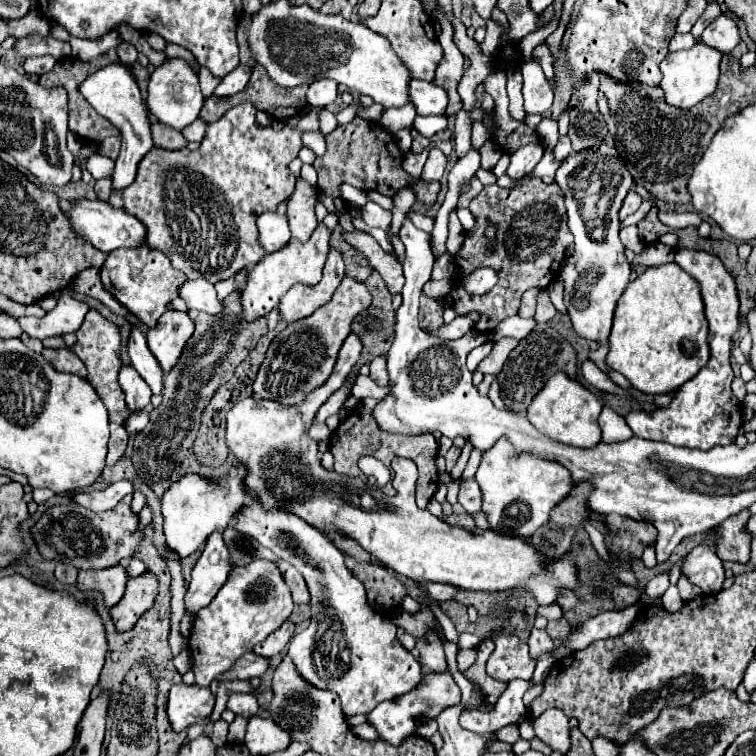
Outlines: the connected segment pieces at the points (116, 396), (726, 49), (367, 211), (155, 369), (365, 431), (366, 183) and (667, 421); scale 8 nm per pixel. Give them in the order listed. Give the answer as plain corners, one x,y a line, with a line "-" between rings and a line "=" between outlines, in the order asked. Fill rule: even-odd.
90,310
80,326
80,330
76,332
78,342
76,346
72,346
72,350
76,352
76,356
82,358
82,362
86,364
88,376
86,380
94,386
96,394
100,396
100,400
104,402
106,410
108,410
108,418
110,418
110,440
108,440
108,456
106,456
106,464
112,466
114,462
118,462
118,458
124,454
126,444
128,444
128,432
124,430
122,422
124,418
130,416
130,410
124,402
124,392
120,390
118,384
118,372
120,372
120,330
108,322
104,316
100,316
96,310
=
724,14
720,18
716,18
702,34
702,42
706,46
714,46
716,50
720,50
722,54
730,54
738,42
740,42
740,34
738,34
738,26
732,18
726,18
=
368,202
364,208
362,208
362,218
368,226
378,226
382,230
388,230
390,228
390,220
392,220
392,214
384,208
380,208
378,204
374,202
=
132,324
130,330
130,340
128,340
128,356
130,356
130,366
146,380
150,386
152,394
162,392
162,382
164,382
164,372
152,352
146,346
146,336
140,330
140,326
=
364,398
360,404
340,422
336,432
330,438
330,452
334,456
334,470
340,474
360,477
367,482
367,477
358,467
357,460
360,456
374,456
378,460
384,460
384,464
391,468
390,463
394,456
410,458
418,466
418,480
416,480
416,504
420,508
426,508
426,504
432,500
436,488
438,488
438,470
436,470
436,454
438,444
432,434
418,434
418,436
406,436
406,434
388,434
386,430
380,430
376,426
376,420
372,420
372,410
378,400
=
354,118
350,124
338,126
334,132
326,134
328,150
324,156
318,156
314,160
314,168
318,172
318,190
326,190
328,184
352,184
356,188
368,188
376,190
384,196
396,196
400,190
410,188
416,194
416,202
422,202
424,206
432,206
436,202
436,196
440,192
440,182
420,182
420,178
408,178
402,168
404,154
396,148
392,136
378,126
366,122
364,118
=
676,250
674,262
682,270
686,270
692,278
696,278
696,282
700,284
700,294
704,300
704,314
708,320
710,360
692,380
688,380
674,394
668,406
658,408
654,412
634,410
626,416
626,422
632,428
634,436
638,438
660,440
660,442
668,442
668,444
684,446
684,448
708,450
718,444
724,446
724,444
734,442
742,426
744,408
740,406
740,400
730,390
730,382
734,378
734,372
730,366
730,348
732,348
732,334
740,326
740,320
738,320
740,302
738,302
734,278
722,266
720,258
708,252
698,252
698,250

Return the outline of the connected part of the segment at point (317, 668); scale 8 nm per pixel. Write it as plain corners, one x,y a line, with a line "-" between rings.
254,502
252,508
244,508
240,514
236,514
236,530
242,534
248,534
256,538
262,546
272,550
276,558
296,566
300,574
304,576
308,590
310,590
310,610
312,610
312,622
310,626
296,634
288,644
288,656
292,658
298,674
312,686
318,686
318,690
330,690
336,692
344,716
354,714
368,714
372,708
376,708
384,700
394,700
412,688
416,688
422,680
420,664
418,660
404,650
404,646
396,640
396,626
382,614
376,614
368,602
366,602
366,590
358,578
346,568
342,552
316,528
306,524
302,518
284,512
284,510
262,510
258,502

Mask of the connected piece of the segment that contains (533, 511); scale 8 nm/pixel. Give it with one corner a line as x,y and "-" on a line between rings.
504,438
484,452
476,472
476,482
482,490
482,512
486,514
490,530
520,538
530,538
534,530
548,522
550,510
572,490
572,480
564,466
540,460
532,454
516,454

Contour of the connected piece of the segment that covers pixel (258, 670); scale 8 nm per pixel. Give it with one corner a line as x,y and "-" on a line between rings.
244,654
244,658
240,658
240,662
236,662
236,666
216,678
218,681
222,680
250,680
254,676
262,676
268,668
268,660
256,654

